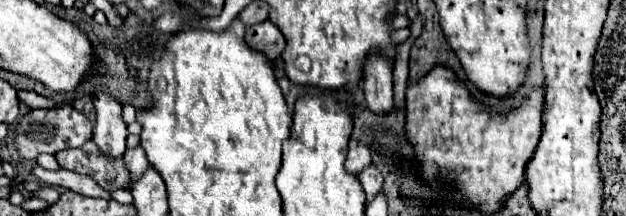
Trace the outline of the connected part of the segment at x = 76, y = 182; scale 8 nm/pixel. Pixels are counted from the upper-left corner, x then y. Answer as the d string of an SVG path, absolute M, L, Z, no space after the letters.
M34 166L34 176L50 186L60 186L60 188L66 188L66 190L72 190L72 192L78 192L78 194L84 194L84 196L90 196L90 198L108 198L112 200L112 196L100 188L92 178L84 176L84 174L76 174L76 172L68 172L64 168L56 170L56 172L50 172L50 170L44 170L42 166Z

